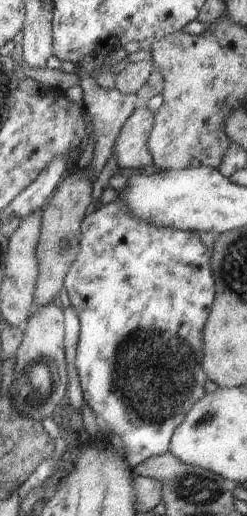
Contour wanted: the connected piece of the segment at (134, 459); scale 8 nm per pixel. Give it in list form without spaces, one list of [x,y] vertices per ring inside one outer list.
[[[117,198],[100,209],[92,208],[82,220],[79,254],[63,281],[63,288],[68,291],[71,306],[80,318],[80,338],[76,350],[75,368],[84,396],[84,402],[92,409],[101,426],[114,439],[118,439],[124,458],[130,468],[170,451],[170,442],[176,428],[184,422],[190,408],[205,396],[206,374],[202,369],[202,348],[204,348],[204,326],[210,316],[210,310],[215,298],[215,283],[211,274],[211,258],[208,250],[199,236],[194,232],[176,230],[172,226],[156,226],[148,224],[132,216],[126,208],[126,202]]]

